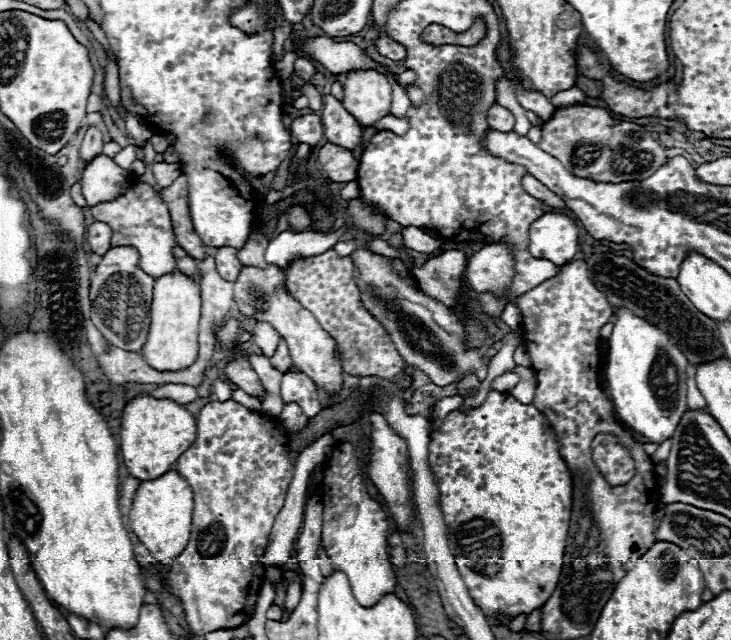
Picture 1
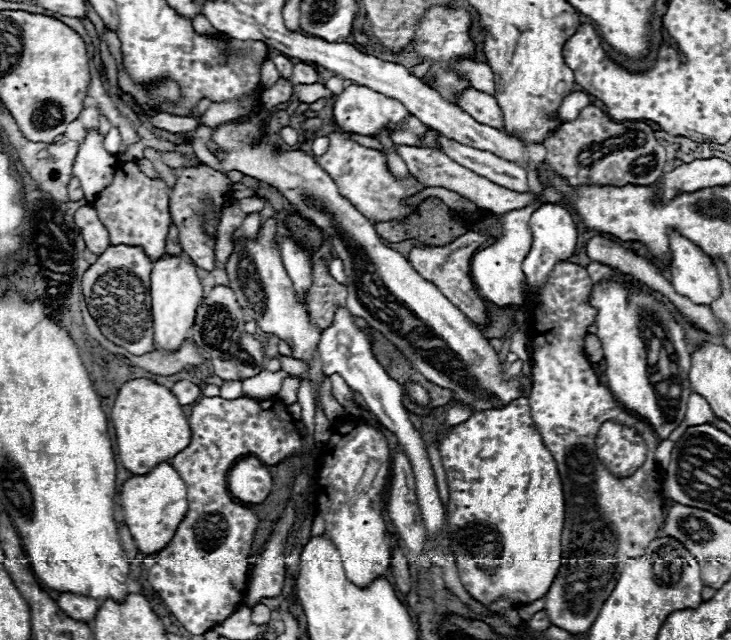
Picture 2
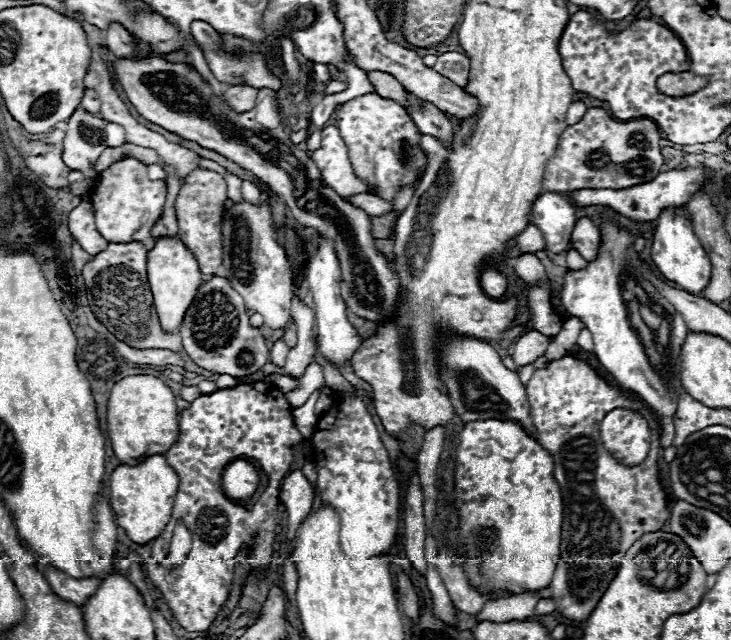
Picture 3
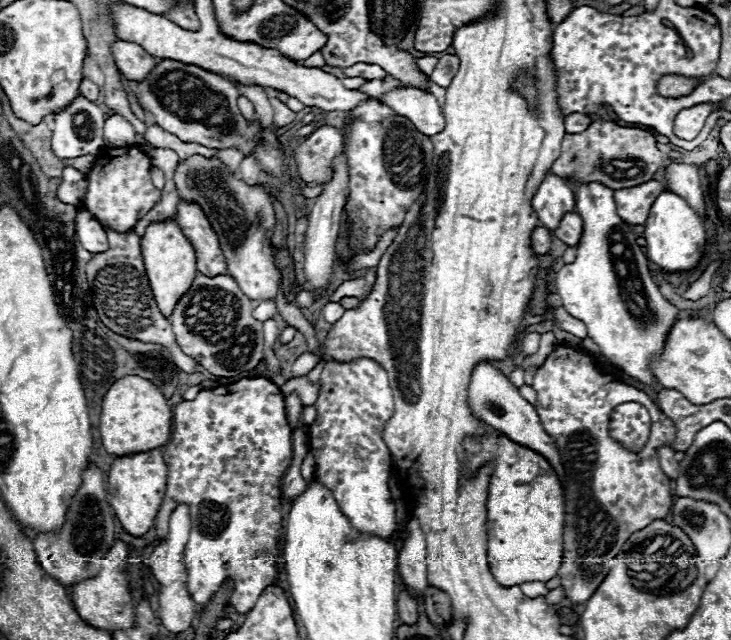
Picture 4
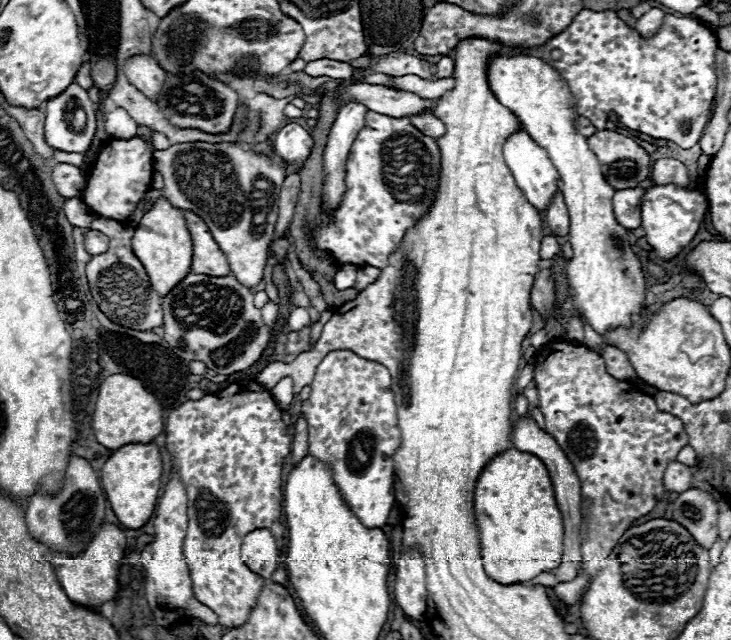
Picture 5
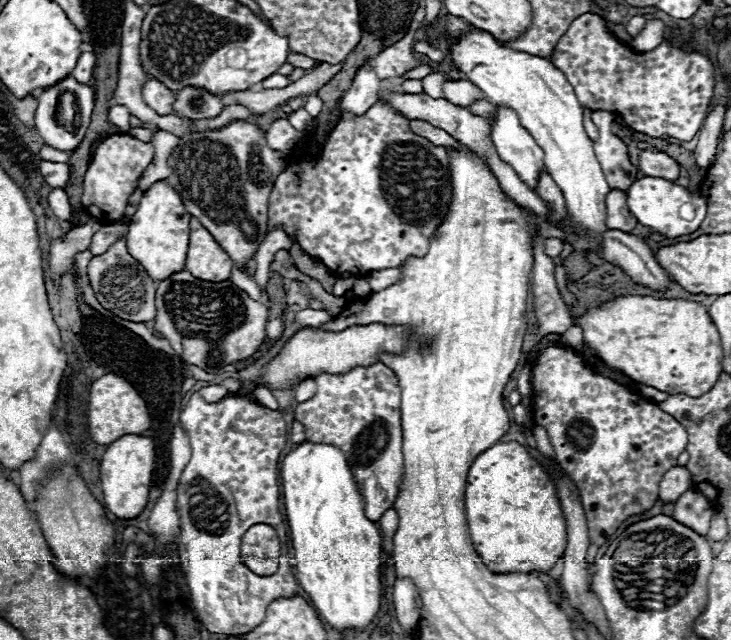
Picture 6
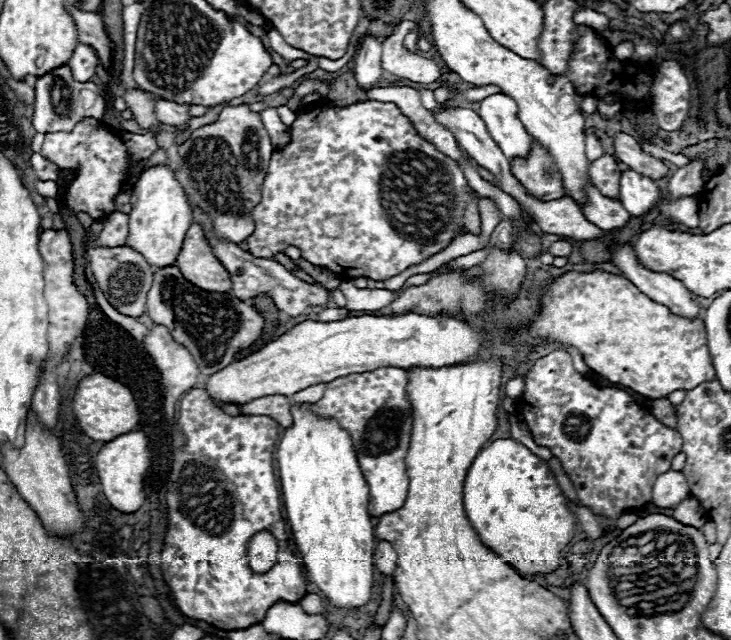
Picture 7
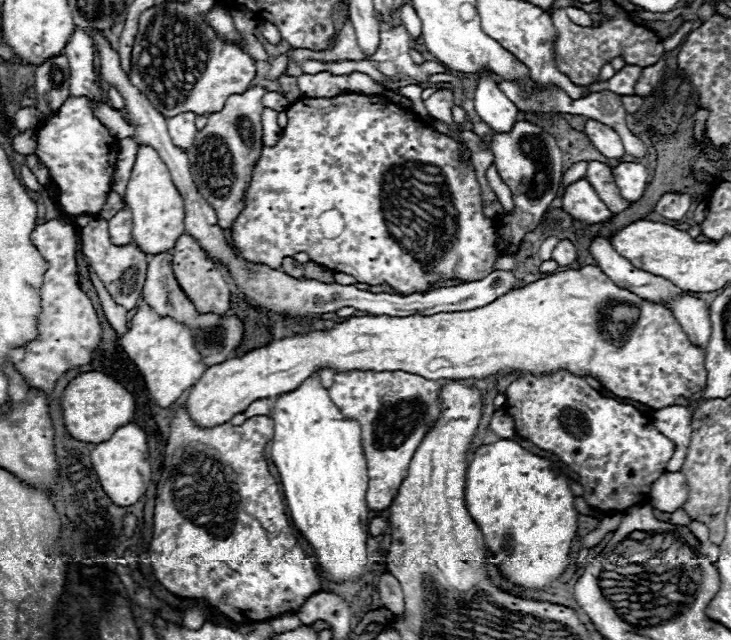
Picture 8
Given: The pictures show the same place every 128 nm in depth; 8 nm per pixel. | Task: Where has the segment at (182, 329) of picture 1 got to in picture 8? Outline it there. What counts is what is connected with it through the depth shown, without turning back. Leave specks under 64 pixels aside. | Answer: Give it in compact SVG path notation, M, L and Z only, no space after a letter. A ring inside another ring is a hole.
M146 144L138 146L134 170L126 188L126 204L132 210L132 242L140 250L146 254L160 254L174 248L178 236L184 232L184 200L172 184L160 154Z

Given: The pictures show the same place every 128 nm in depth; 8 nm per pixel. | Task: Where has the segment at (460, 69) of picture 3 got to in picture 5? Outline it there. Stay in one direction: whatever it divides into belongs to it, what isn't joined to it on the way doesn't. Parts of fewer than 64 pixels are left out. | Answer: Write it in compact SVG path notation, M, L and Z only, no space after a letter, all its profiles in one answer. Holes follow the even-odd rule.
M442 56L442 58L440 58L440 62L436 64L436 68L438 68L438 72L436 72L436 78L448 78L448 76L452 76L454 62L452 62L452 58L448 58L448 56Z

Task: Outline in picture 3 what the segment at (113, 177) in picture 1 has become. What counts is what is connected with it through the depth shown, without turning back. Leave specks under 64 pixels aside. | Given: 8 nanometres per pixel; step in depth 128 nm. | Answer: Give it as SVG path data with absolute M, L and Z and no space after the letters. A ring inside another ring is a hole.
M78 108L66 122L66 134L62 142L62 160L70 170L80 170L84 172L86 178L96 178L98 172L92 170L92 164L98 160L98 156L108 148L106 146L106 120L100 116L92 116L90 112L84 112Z

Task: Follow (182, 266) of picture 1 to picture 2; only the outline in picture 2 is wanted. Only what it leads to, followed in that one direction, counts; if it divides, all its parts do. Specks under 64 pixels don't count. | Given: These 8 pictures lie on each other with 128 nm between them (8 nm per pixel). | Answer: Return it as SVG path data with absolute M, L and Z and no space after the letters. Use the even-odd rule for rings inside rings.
M174 224L170 226L168 236L166 236L166 252L168 254L182 254L182 248L180 248L180 242L178 242L178 228Z

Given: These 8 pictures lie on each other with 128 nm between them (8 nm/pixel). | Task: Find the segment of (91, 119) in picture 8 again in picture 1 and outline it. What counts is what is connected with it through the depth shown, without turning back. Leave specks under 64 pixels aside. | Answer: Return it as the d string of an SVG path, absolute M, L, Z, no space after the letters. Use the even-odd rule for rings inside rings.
M138 176L132 178L132 184L128 184L128 192L124 196L118 196L116 200L96 204L90 208L92 216L100 222L106 222L112 228L112 246L134 246L140 252L142 268L150 276L162 276L166 272L176 270L172 248L176 244L174 232L172 232L172 220L168 214L168 206L160 198L158 190Z

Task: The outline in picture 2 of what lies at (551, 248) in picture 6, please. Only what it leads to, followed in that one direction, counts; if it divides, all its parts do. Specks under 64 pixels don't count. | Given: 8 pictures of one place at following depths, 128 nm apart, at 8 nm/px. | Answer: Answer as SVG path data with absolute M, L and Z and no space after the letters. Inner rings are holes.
M532 204L522 210L506 212L502 216L502 228L504 228L502 238L498 238L492 246L476 252L472 258L472 280L474 280L476 288L480 290L480 294L486 300L490 300L498 306L522 304L526 298L526 278L522 272L522 260L528 256L528 252L532 248L532 232L528 228L528 220L530 220L530 214L538 206L540 204Z

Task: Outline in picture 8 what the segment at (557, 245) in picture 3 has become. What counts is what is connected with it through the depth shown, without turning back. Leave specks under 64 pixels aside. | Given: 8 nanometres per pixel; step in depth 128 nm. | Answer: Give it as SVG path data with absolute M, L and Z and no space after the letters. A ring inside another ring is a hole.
M482 72L476 76L476 92L474 92L474 110L476 114L498 132L508 132L518 118L518 108L506 98L506 94L498 88L492 72Z

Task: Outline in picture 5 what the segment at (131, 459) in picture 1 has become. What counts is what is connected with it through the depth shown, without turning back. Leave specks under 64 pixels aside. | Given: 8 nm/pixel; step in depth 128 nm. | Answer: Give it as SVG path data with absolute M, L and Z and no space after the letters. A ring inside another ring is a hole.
M112 374L100 384L96 408L92 414L92 430L98 444L110 450L116 450L130 442L146 444L162 432L162 426L162 408L140 380L126 374Z

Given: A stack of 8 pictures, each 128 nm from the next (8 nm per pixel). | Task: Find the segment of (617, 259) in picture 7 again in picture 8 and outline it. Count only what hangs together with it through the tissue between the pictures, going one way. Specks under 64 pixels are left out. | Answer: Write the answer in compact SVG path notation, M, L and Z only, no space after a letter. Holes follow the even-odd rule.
M684 296L672 302L668 308L688 334L688 340L692 340L692 344L696 344L698 348L706 350L712 334L712 324L708 320L708 304L694 296Z

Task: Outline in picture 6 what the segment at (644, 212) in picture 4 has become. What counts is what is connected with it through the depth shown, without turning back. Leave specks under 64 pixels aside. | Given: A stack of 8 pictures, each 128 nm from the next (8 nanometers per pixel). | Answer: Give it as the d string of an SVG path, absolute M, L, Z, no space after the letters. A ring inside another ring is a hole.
M610 190L604 198L606 202L606 224L612 230L624 230L630 232L636 226L636 218L630 214L626 206L626 192L622 190Z

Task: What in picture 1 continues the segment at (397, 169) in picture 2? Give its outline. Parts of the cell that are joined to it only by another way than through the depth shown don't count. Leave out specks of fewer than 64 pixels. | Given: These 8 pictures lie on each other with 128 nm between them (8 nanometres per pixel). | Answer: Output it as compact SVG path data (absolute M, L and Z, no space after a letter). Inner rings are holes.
M392 82L392 108L390 108L390 114L394 118L402 118L406 114L406 110L410 108L410 100L408 96L404 94L404 90Z

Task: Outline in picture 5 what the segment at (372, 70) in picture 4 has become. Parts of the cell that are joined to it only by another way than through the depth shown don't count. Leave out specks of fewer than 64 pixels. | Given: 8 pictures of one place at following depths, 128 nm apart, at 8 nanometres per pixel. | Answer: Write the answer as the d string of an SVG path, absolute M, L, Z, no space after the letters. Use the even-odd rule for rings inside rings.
M314 60L314 62L308 62L304 72L308 76L328 76L328 78L350 78L354 68L348 66L346 62L336 62L336 60Z

